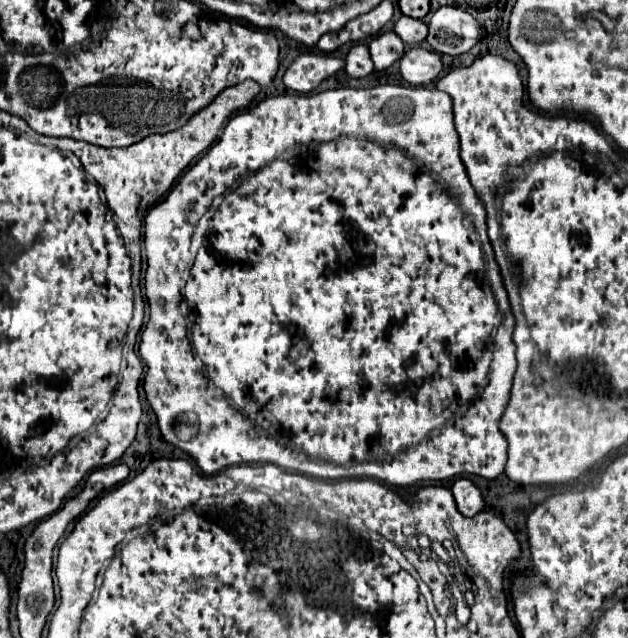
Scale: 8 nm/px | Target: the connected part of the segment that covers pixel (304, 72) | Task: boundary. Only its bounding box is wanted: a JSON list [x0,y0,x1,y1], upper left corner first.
[284,54,344,94]

